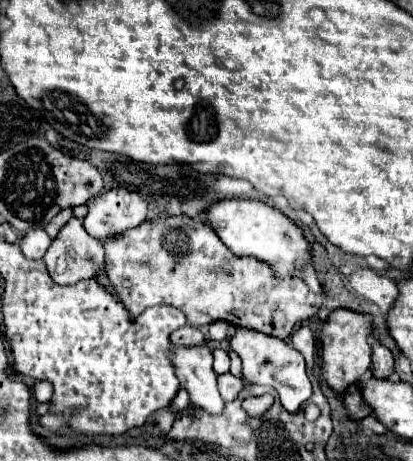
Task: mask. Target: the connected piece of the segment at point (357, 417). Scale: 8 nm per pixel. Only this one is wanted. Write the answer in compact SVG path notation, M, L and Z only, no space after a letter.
M349 385L347 389L345 389L345 395L343 395L343 405L345 405L345 409L349 411L349 417L353 419L353 421L361 421L361 419L365 419L367 415L371 415L373 411L369 409L369 405L363 401L363 397L361 397L361 393L359 393L359 385Z

